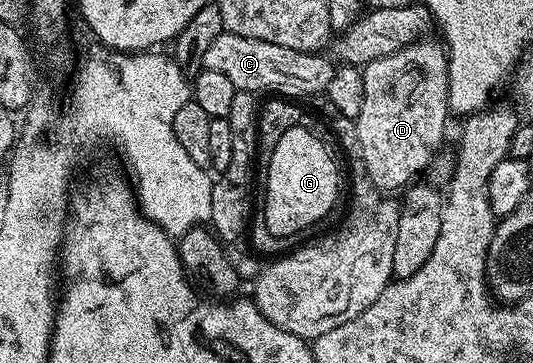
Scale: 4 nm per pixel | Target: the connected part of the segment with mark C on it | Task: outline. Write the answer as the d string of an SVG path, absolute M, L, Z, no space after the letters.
M222 33L210 48L206 48L206 56L202 63L203 69L210 72L222 72L222 76L230 79L230 84L238 90L251 90L261 92L265 90L265 95L279 96L289 100L301 100L300 98L312 98L315 94L323 95L330 84L330 76L334 69L333 63L324 59L325 55L320 52L307 54L298 52L294 48L282 48L282 44L270 44L266 40L254 40L246 36L237 34Z

